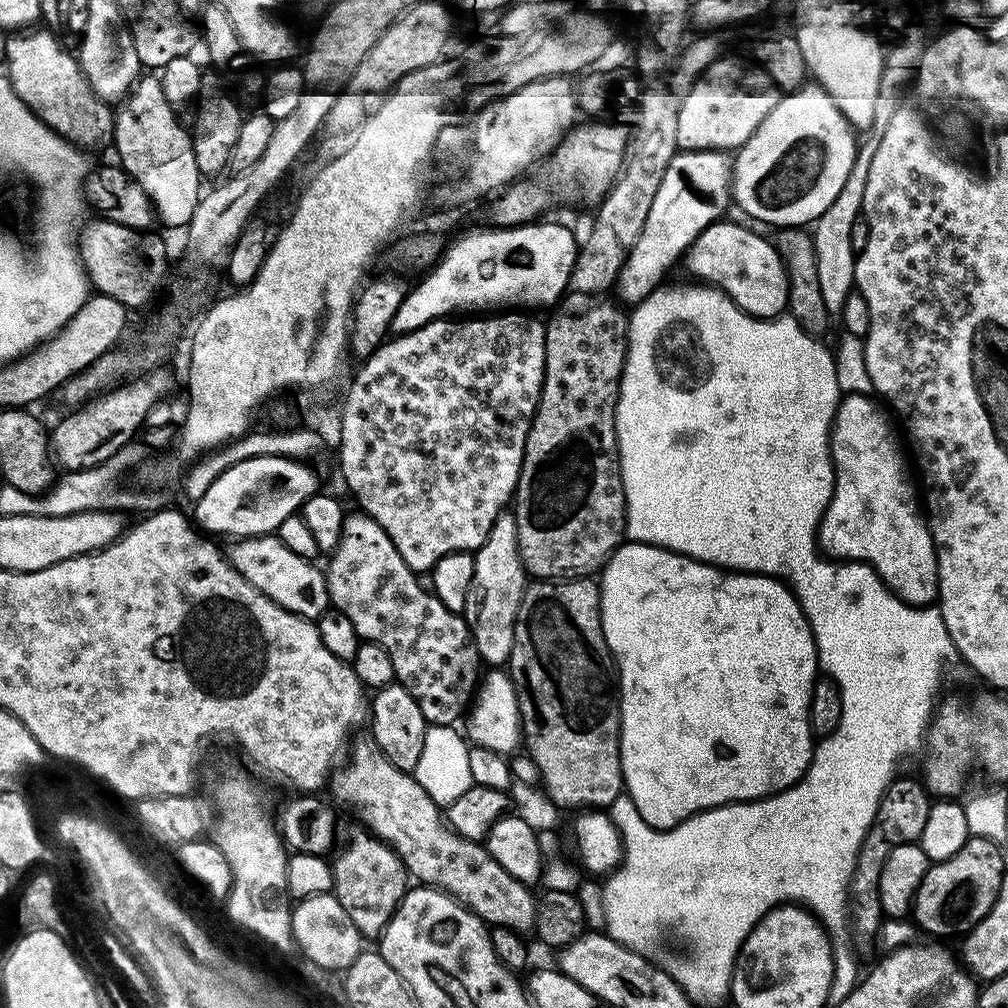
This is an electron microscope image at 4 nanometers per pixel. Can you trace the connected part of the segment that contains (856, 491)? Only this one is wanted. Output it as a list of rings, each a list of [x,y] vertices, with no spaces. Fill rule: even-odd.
[[[848,396],[845,400],[843,397],[837,403],[830,437],[834,469],[832,501],[820,520],[818,544],[829,557],[837,561],[866,564],[874,569],[887,588],[907,604],[928,606],[937,599],[940,586],[936,544],[932,541],[932,532],[918,499],[917,485],[916,488],[912,485],[908,464],[900,453],[900,444],[884,417],[885,409],[869,396]]]

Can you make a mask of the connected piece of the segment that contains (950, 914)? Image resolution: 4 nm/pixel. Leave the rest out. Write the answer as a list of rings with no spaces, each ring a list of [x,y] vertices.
[[[972,836],[964,843],[962,850],[958,850],[958,854],[954,854],[954,858],[933,863],[924,876],[919,891],[916,892],[914,917],[916,916],[917,922],[920,923],[921,930],[929,932],[932,935],[929,937],[944,938],[940,936],[952,936],[955,932],[967,934],[976,927],[978,922],[982,922],[982,918],[986,918],[986,914],[990,914],[990,910],[1000,894],[1000,887],[1006,879],[1004,856],[1000,852],[1002,852],[1001,845],[987,840],[986,837]]]

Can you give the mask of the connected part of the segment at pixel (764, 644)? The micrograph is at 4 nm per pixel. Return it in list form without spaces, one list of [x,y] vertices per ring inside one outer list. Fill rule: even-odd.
[[[639,542],[621,543],[620,547],[613,552],[607,564],[604,565],[598,583],[600,586],[602,630],[606,638],[606,646],[614,657],[615,671],[618,673],[618,695],[620,697],[620,773],[624,775],[624,786],[629,801],[636,807],[638,814],[642,814],[642,818],[650,827],[661,830],[672,828],[675,824],[681,824],[689,816],[694,816],[698,812],[705,812],[707,808],[720,808],[723,804],[763,800],[766,796],[774,796],[777,792],[785,792],[785,790],[791,788],[793,784],[797,784],[803,778],[804,771],[806,771],[808,764],[812,761],[814,751],[814,733],[812,724],[808,721],[808,711],[810,710],[812,687],[816,685],[818,679],[818,657],[816,654],[816,638],[812,634],[811,626],[808,625],[808,617],[805,616],[804,609],[800,606],[800,601],[796,599],[791,587],[787,583],[771,576],[745,574],[743,572],[733,572],[717,568],[714,564],[704,564],[700,560],[691,560],[689,556],[681,556],[679,552],[666,548],[657,548],[655,544],[642,544]]]

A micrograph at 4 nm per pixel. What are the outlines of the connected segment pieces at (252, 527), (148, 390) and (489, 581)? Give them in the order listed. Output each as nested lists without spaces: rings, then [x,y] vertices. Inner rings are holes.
[[[278,456],[250,457],[249,460],[230,465],[202,493],[200,500],[195,501],[195,523],[205,533],[213,534],[212,532],[217,532],[220,536],[232,536],[228,538],[267,536],[275,533],[286,517],[299,513],[304,501],[317,495],[316,476],[308,468],[311,467],[307,463]]]
[[[161,366],[144,376],[135,377],[98,396],[78,411],[71,411],[71,415],[62,419],[56,428],[53,427],[50,434],[50,446],[55,461],[65,471],[89,469],[100,465],[124,445],[131,443],[145,425],[148,410],[171,393],[169,391],[174,382],[168,368]]]
[[[505,510],[494,522],[486,542],[474,553],[474,578],[466,594],[466,606],[463,617],[468,623],[472,641],[476,644],[476,653],[488,666],[507,665],[514,646],[514,626],[520,603],[524,597],[526,573],[520,560],[516,517]]]

